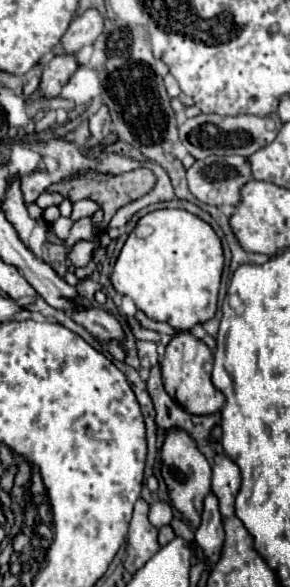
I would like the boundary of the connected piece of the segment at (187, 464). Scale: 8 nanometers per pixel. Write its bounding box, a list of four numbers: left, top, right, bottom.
[160,432,212,528]

